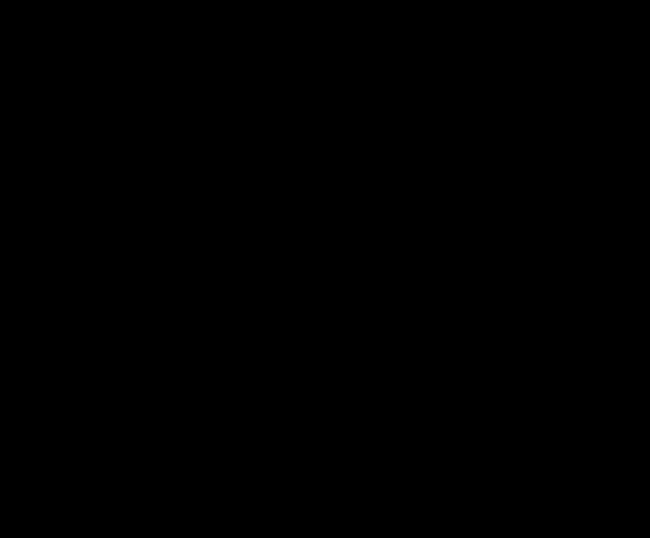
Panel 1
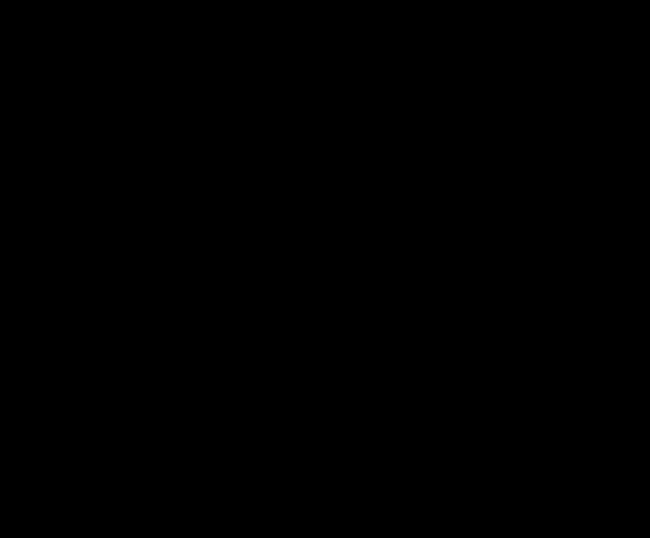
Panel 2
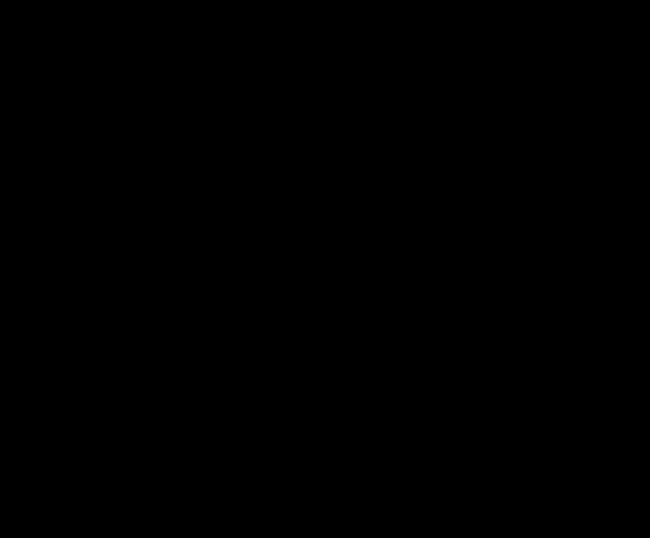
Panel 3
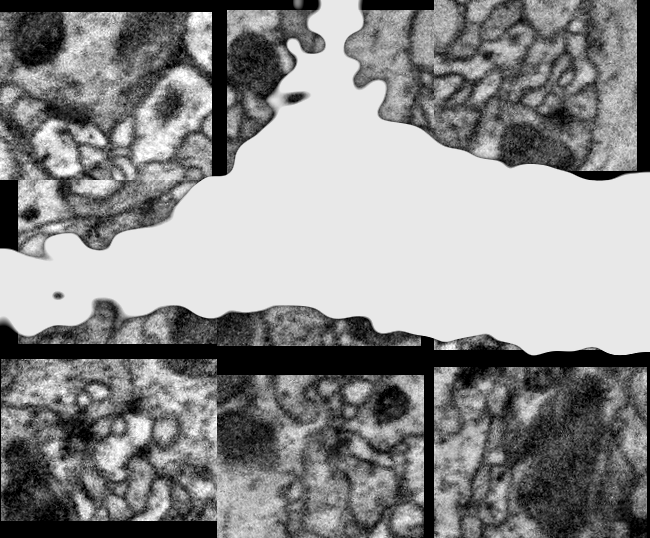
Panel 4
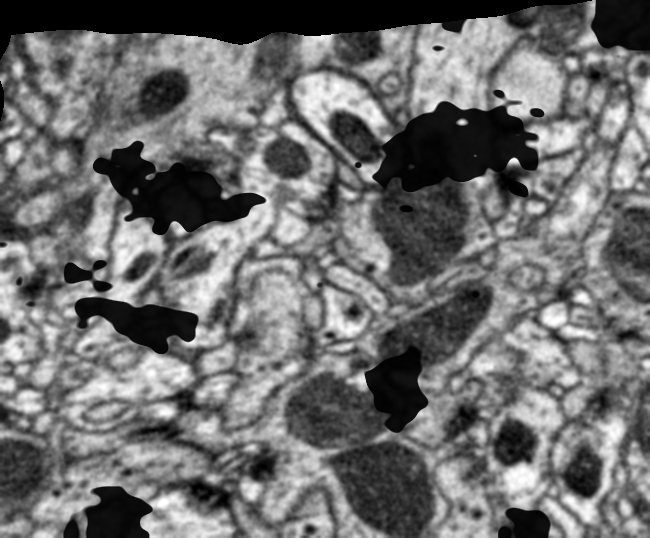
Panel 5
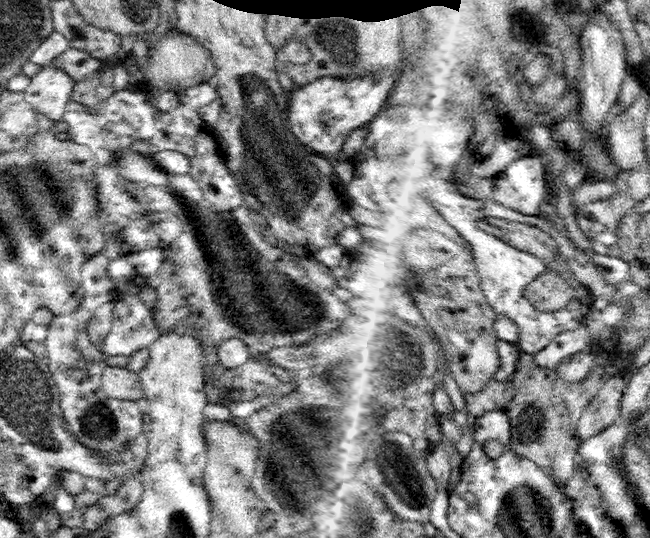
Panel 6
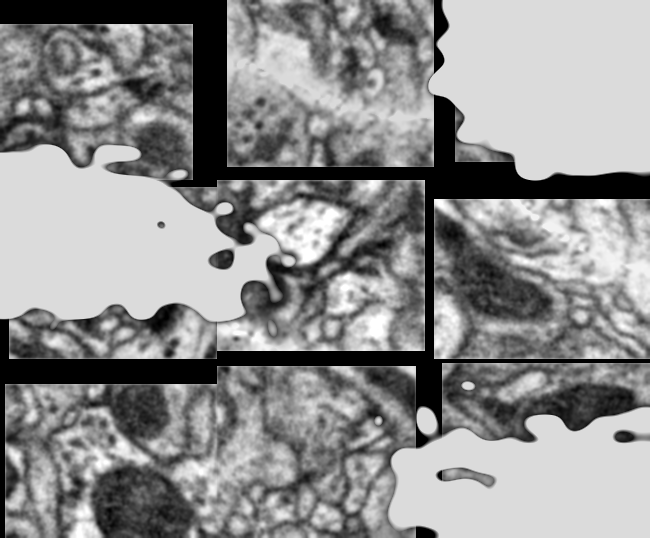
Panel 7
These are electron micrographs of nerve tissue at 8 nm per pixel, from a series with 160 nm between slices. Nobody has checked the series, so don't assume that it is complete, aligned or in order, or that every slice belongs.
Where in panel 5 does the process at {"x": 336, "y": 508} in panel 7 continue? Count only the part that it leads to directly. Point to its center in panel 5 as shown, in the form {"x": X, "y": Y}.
{"x": 525, "y": 351}

